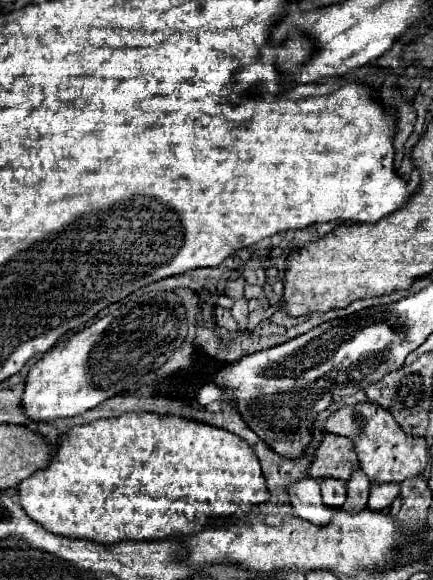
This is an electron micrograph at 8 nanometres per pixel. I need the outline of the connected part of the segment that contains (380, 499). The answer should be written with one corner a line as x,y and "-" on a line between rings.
371,484
371,494
369,494
369,508
383,510
391,506
391,502
399,496
399,484

